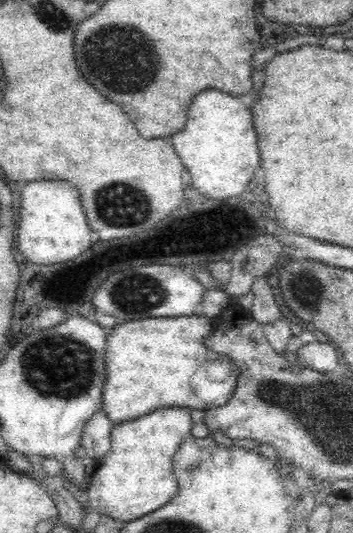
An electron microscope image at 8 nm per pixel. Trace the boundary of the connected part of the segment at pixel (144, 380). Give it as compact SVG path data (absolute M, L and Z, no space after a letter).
M198 313L175 318L143 318L117 324L112 330L111 334L107 334L105 380L101 386L101 411L111 419L112 424L130 421L163 407L184 409L206 407L205 403L193 392L190 380L205 362L222 357L203 345L203 340L213 332L213 317Z

